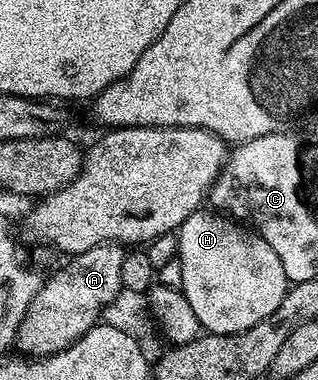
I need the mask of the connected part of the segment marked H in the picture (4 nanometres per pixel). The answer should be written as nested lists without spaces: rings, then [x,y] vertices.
[[[211,208],[194,210],[179,225],[179,282],[200,327],[209,334],[236,334],[277,312],[289,283],[277,252],[260,234]]]

